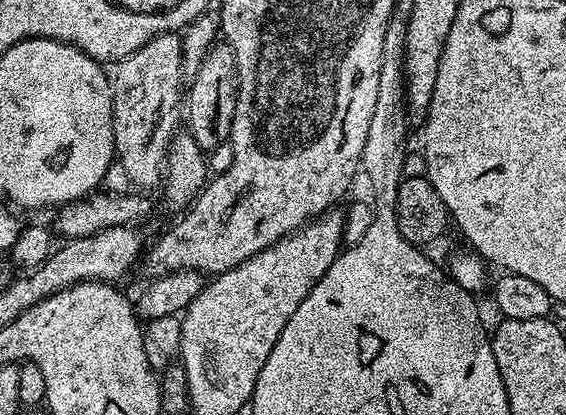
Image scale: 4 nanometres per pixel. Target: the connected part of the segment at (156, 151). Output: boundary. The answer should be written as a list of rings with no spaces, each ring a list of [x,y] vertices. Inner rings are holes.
[[[164,32],[151,38],[139,50],[116,65],[113,85],[113,151],[120,171],[141,190],[162,183],[169,144],[178,135],[177,119],[183,116],[183,73],[181,36]]]

